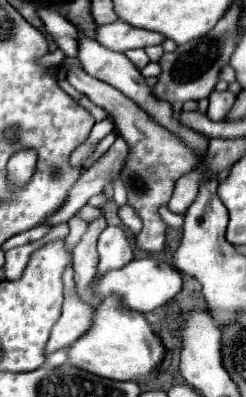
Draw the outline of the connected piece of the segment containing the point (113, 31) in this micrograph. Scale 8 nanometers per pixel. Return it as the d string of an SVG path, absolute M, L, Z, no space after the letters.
M115 21L109 25L97 27L95 39L113 51L125 51L125 49L137 49L137 47L149 47L149 45L159 45L165 37L161 33L145 31L145 29L135 29L127 25L125 21Z

